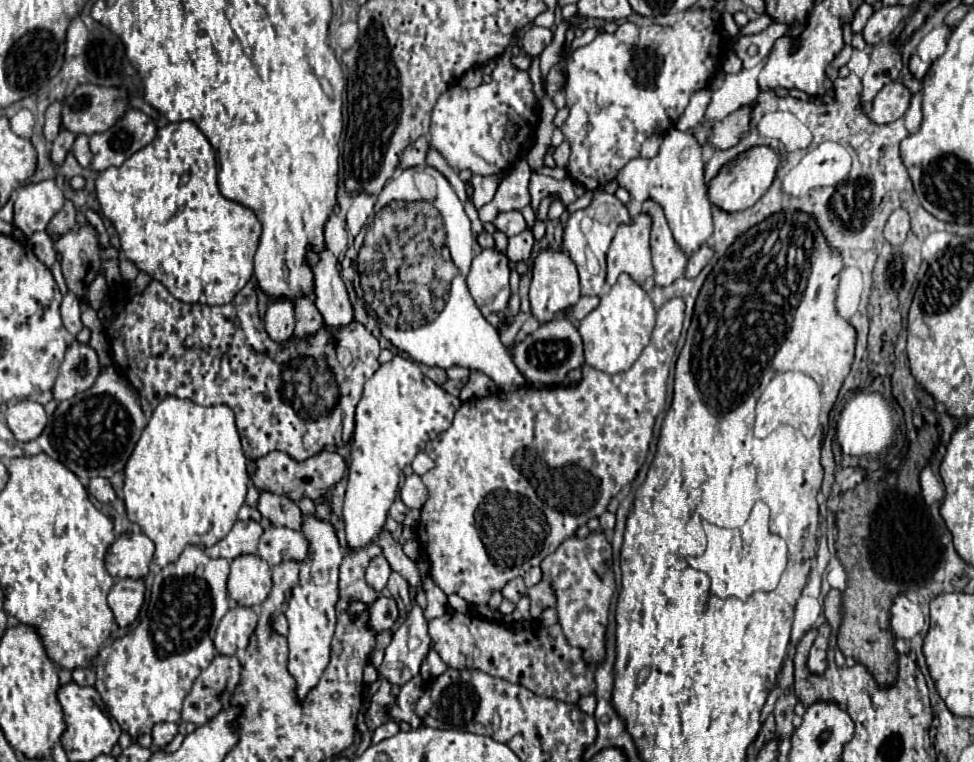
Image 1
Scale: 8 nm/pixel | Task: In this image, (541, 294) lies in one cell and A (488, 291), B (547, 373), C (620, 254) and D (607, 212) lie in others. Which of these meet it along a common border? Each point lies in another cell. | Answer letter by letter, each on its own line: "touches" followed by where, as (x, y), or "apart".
A: apart
B: touches (551, 320)
C: apart
D: touches (575, 268)

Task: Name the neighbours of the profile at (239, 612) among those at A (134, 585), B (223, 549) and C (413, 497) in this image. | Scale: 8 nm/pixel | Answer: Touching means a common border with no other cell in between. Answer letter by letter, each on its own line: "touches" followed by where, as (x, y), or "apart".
A: apart
B: apart
C: apart

